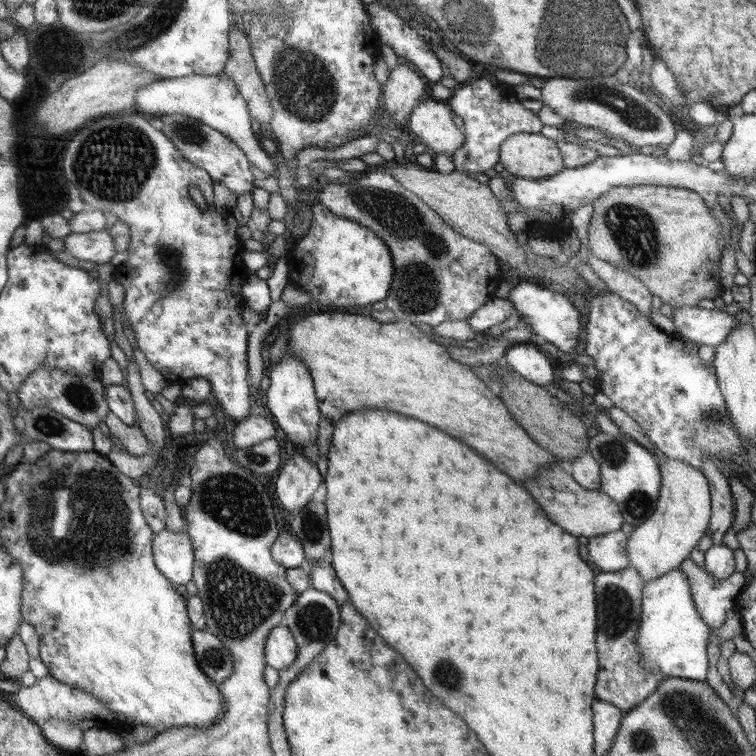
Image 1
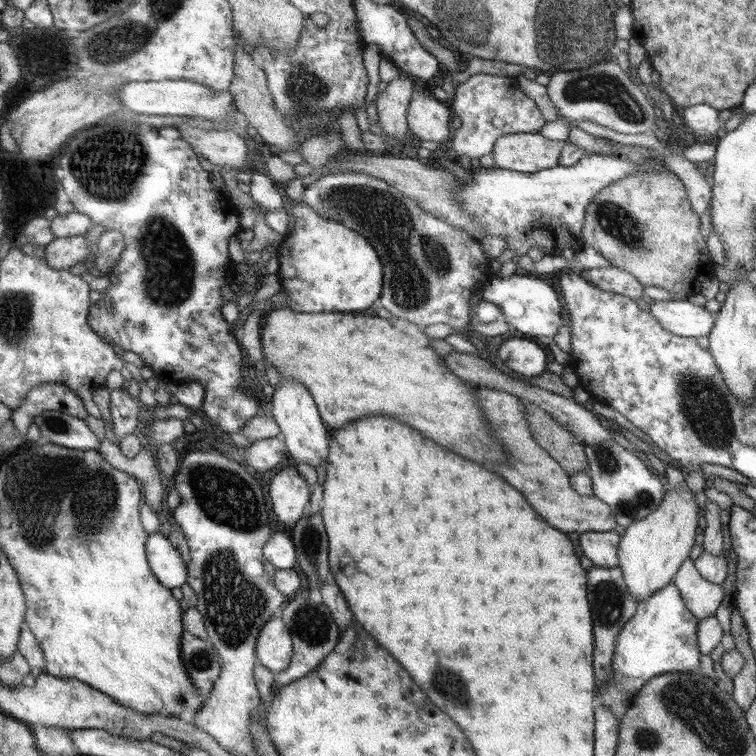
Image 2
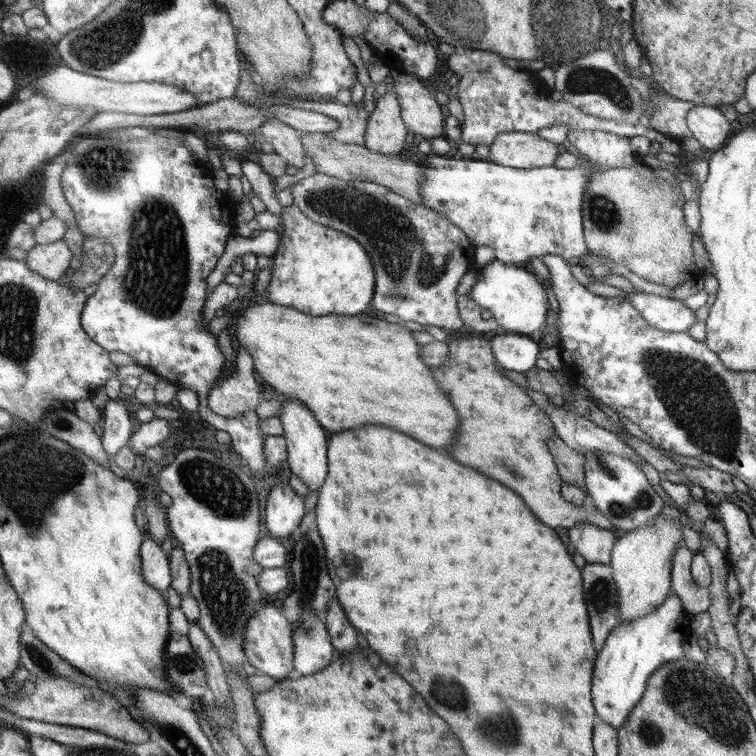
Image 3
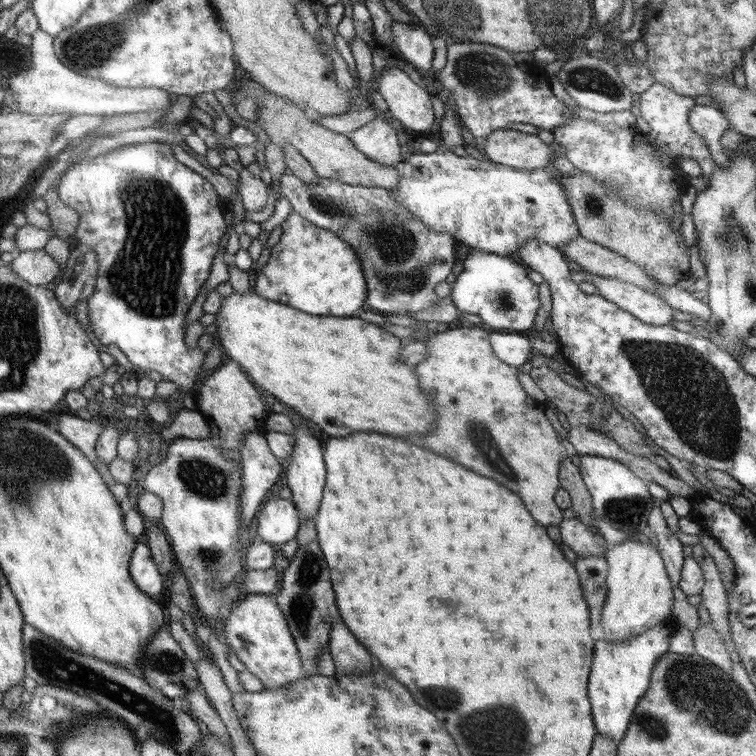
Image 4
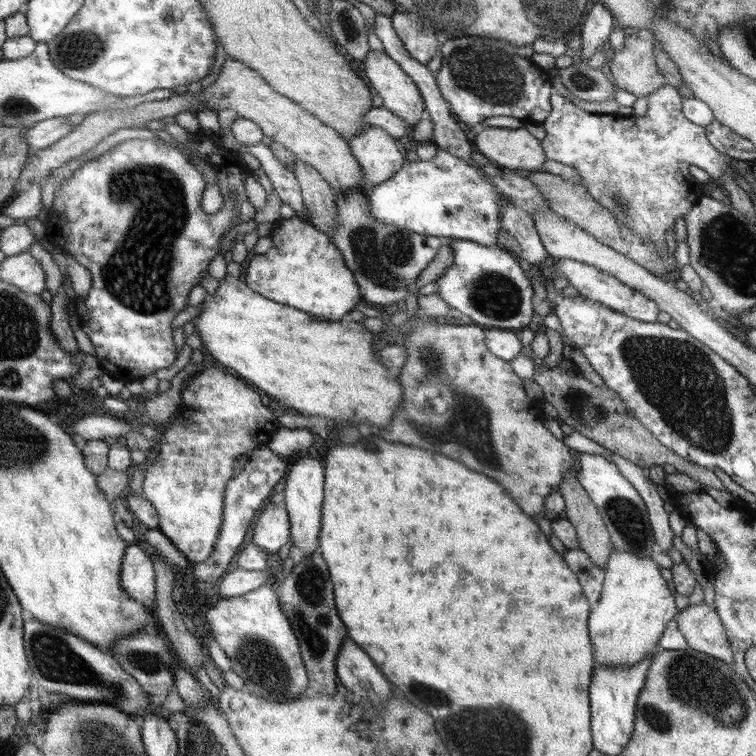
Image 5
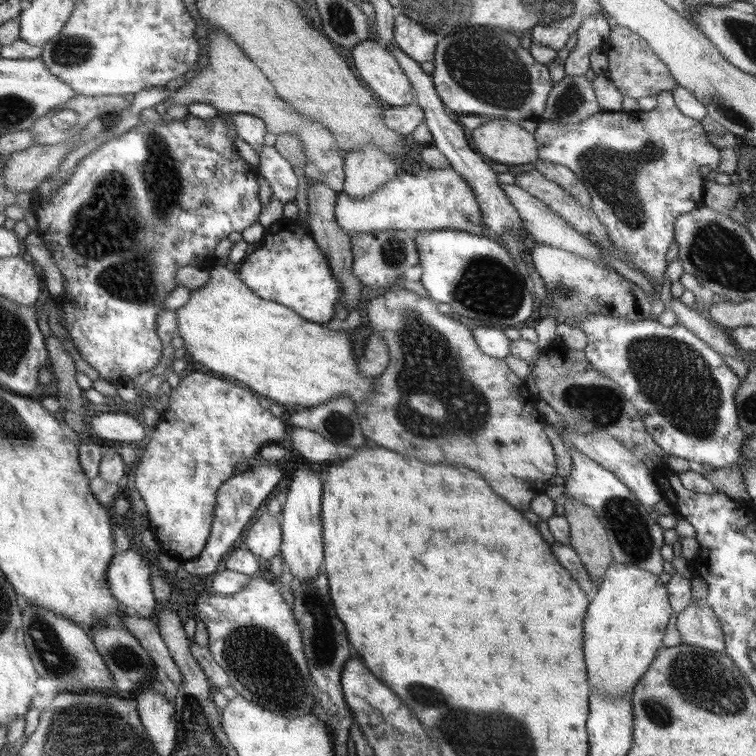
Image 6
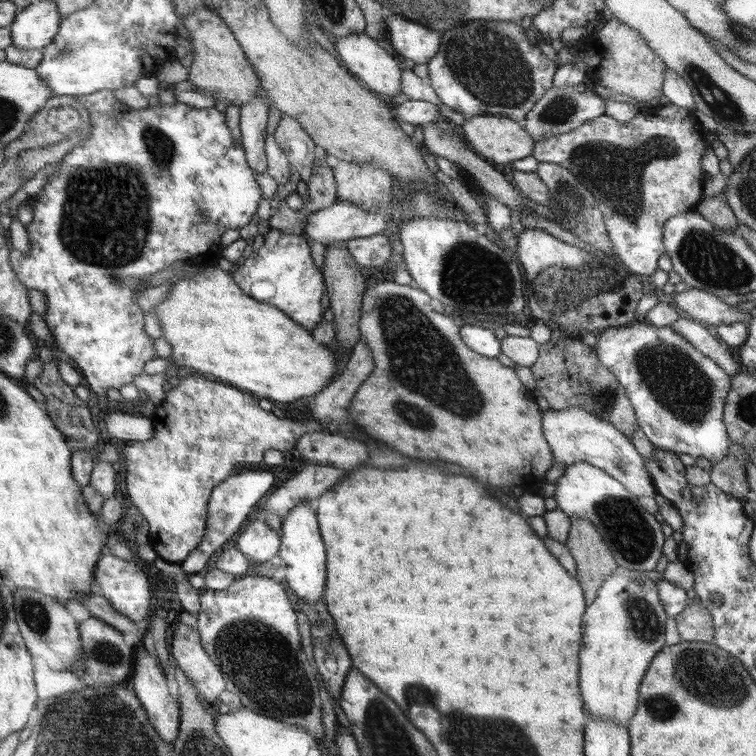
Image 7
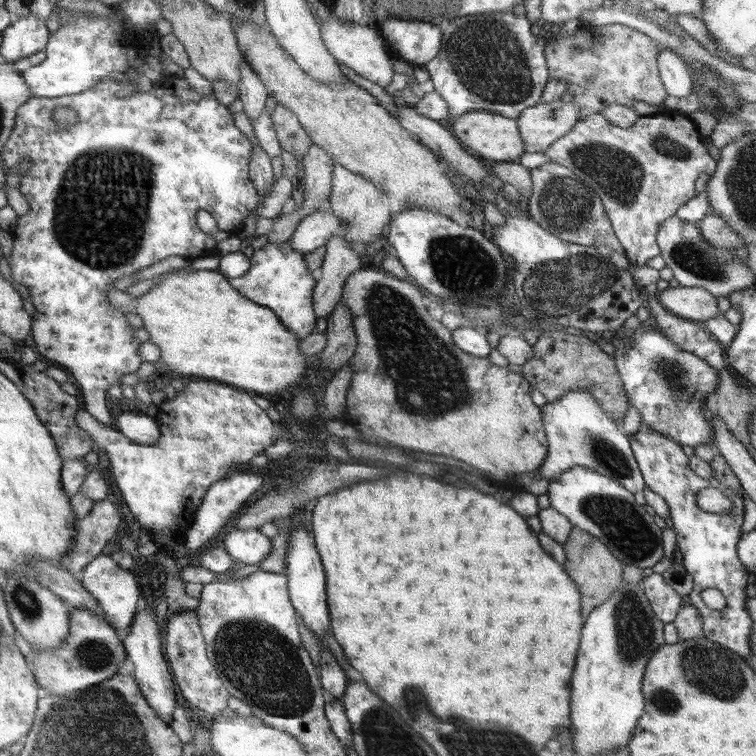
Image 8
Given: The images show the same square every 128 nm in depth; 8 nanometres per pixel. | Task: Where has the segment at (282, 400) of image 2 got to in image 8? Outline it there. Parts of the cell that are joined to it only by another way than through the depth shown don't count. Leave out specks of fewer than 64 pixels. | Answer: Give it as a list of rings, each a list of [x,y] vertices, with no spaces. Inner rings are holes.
[[[296,527],[292,531],[285,569],[285,575],[289,581],[290,599],[293,600],[294,607],[297,608],[306,628],[324,642],[324,634],[326,634],[328,624],[330,624],[328,606],[326,606],[326,592],[324,592],[324,570],[320,564],[320,556],[316,550],[314,537],[304,527]]]

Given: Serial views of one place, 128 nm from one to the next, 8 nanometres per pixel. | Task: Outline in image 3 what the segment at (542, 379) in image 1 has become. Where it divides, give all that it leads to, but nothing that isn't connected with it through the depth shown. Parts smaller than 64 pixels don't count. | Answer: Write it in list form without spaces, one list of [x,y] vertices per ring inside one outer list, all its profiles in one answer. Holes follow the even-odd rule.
[[[498,332],[491,341],[499,364],[511,371],[523,373],[530,370],[540,354],[540,346],[528,335]]]

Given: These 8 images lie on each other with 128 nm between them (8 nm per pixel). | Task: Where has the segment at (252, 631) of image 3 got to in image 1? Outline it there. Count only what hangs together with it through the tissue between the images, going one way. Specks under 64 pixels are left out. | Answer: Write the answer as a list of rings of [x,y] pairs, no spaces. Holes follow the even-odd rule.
[[[286,626],[270,630],[265,644],[266,665],[277,671],[288,670],[297,661],[297,640]]]

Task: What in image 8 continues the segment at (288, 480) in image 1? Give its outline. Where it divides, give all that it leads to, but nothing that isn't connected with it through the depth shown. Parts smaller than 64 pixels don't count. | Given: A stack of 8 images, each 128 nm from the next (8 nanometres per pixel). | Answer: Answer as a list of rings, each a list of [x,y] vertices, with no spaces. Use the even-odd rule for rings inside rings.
[[[259,529],[232,530],[224,538],[226,552],[241,565],[259,564],[269,556],[271,538],[262,535]]]

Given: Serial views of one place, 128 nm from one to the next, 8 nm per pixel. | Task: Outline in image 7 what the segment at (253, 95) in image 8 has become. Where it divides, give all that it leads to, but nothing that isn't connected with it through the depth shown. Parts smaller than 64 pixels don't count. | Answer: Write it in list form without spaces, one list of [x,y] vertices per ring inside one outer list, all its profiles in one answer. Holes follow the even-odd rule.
[[[254,97],[240,106],[239,128],[242,134],[242,146],[248,157],[248,164],[258,174],[266,174],[265,142],[267,136],[268,106],[267,98]]]

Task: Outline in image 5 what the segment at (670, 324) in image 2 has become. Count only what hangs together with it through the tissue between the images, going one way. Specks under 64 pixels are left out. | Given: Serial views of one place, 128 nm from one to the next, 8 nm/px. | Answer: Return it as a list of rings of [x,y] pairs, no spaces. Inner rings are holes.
[[[562,258],[558,262],[554,262],[554,273],[558,277],[566,278],[568,284],[572,288],[576,288],[582,298],[600,302],[604,306],[610,307],[610,310],[616,310],[620,314],[629,315],[630,318],[634,317],[642,322],[657,321],[656,318],[658,318],[660,312],[659,306],[653,300],[650,300],[649,296],[634,287],[628,286],[614,275],[606,274],[594,266],[568,258]]]

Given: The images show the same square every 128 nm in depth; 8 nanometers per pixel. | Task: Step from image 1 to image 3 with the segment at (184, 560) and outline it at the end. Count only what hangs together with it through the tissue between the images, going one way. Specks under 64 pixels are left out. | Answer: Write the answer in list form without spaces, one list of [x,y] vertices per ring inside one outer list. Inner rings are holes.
[[[147,538],[141,546],[142,576],[146,584],[164,592],[172,585],[167,549],[168,546],[160,545],[152,538]]]

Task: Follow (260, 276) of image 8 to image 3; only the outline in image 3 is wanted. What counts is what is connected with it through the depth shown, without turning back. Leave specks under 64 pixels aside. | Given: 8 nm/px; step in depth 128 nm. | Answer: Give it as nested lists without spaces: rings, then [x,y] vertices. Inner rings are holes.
[[[295,204],[284,207],[280,216],[284,233],[272,247],[273,264],[266,298],[317,317],[365,313],[376,289],[373,260],[365,247],[342,231],[314,222]]]

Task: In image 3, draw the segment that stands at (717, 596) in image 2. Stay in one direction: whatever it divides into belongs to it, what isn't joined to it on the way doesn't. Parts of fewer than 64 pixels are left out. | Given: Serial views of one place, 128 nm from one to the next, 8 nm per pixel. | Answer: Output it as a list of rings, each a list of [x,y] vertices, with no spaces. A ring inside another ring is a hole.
[[[685,545],[673,552],[672,593],[680,598],[687,614],[696,616],[710,606],[708,587],[698,586],[691,575],[691,560],[695,554]]]

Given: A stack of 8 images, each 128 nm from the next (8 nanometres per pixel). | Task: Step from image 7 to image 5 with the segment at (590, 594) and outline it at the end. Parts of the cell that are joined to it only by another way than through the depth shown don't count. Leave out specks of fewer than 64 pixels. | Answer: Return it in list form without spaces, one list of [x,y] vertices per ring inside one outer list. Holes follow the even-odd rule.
[[[576,471],[565,474],[559,493],[565,500],[566,519],[577,529],[579,548],[589,554],[596,566],[605,569],[614,551],[611,534],[603,521],[601,509],[578,482]]]

